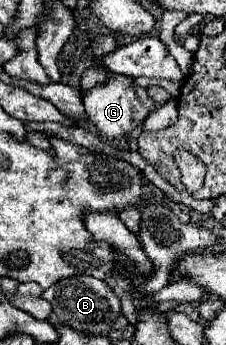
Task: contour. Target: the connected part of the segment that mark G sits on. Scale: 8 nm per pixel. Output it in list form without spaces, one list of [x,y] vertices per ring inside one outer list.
[[[107,70],[107,74],[109,74],[107,82],[97,84],[95,88],[83,92],[83,106],[85,106],[89,120],[109,140],[113,140],[113,138],[125,136],[133,128],[137,128],[155,110],[155,102],[145,94],[145,88],[135,84],[133,78],[125,78],[123,74],[113,74],[111,70]]]

